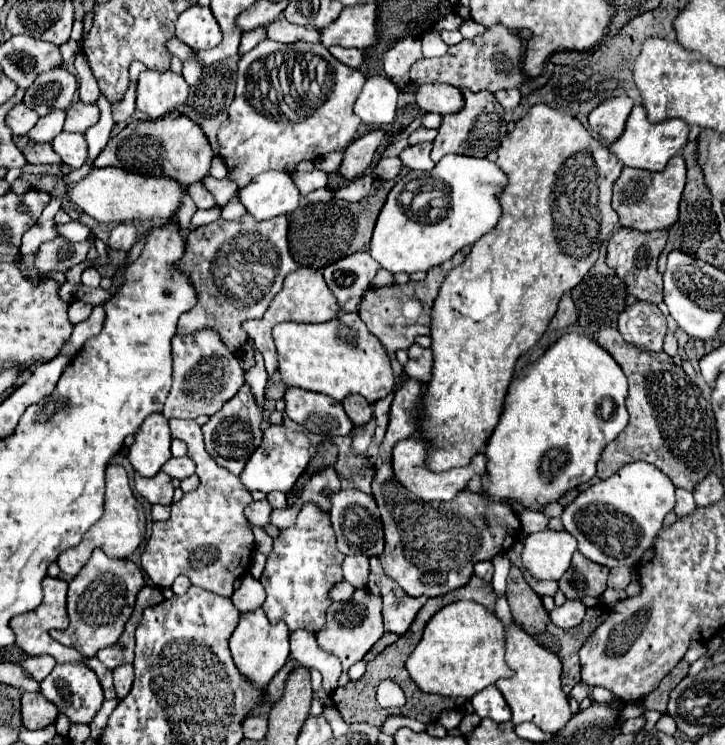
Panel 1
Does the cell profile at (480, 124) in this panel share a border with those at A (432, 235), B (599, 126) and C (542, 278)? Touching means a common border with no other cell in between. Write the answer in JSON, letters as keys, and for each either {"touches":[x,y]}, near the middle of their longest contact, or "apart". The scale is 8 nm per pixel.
{"A":{"touches":[459,154]},"B":"apart","C":{"touches":[502,140]}}

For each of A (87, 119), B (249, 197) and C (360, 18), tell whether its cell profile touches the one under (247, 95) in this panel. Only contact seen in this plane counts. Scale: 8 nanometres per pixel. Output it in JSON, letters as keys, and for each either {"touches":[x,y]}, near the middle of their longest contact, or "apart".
{"A":"apart","B":{"touches":[262,172]},"C":{"touches":[323,44]}}

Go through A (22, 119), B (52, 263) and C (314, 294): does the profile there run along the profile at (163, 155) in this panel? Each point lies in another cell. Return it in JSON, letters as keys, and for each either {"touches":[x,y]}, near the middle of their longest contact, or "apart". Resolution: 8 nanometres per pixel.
{"A":"apart","B":"apart","C":"apart"}

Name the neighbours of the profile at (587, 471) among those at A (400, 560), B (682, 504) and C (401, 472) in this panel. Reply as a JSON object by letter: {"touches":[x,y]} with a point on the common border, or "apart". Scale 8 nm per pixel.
{"A":{"touches":[501,503]},"B":"apart","C":{"touches":[485,463]}}

